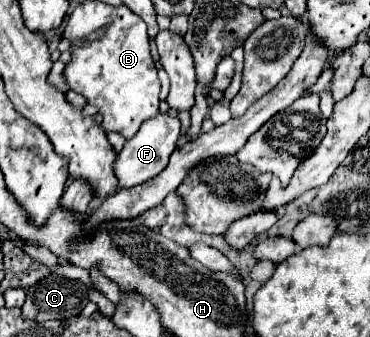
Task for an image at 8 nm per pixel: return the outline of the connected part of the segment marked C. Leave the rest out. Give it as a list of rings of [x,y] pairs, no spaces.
[[[50,273],[26,291],[22,317],[32,321],[76,317],[88,303],[88,287],[82,281]]]

